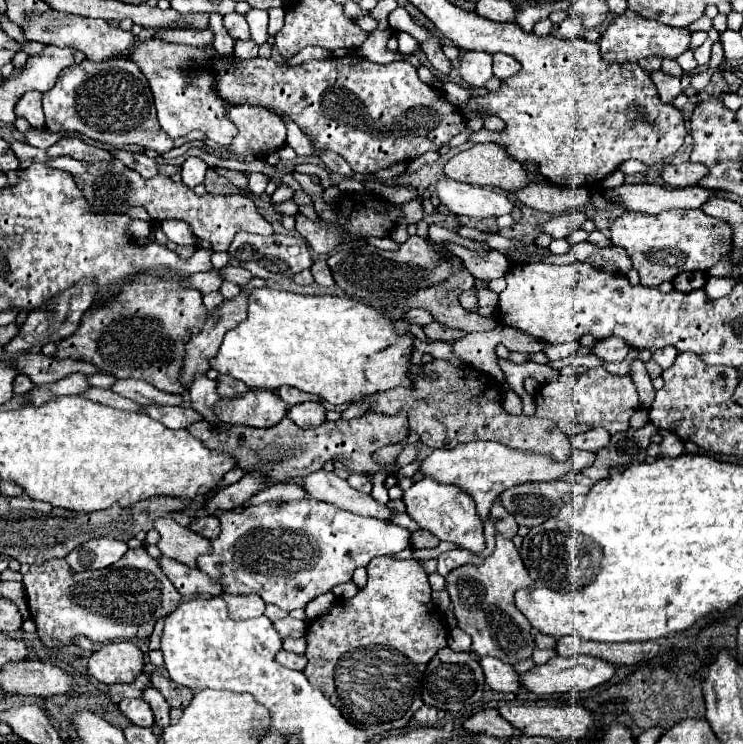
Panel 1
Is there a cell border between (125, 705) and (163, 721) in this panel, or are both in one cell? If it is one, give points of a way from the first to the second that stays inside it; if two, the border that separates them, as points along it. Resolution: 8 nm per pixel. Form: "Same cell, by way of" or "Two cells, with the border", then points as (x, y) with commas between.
Two cells, with the border (141, 698), (144, 702), (147, 702), (149, 704), (149, 707), (151, 707), (154, 715), (154, 724)

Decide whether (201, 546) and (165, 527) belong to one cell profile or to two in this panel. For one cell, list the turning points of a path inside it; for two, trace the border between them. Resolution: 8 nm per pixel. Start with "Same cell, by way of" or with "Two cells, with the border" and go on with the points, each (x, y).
Same cell, by way of (182, 540)

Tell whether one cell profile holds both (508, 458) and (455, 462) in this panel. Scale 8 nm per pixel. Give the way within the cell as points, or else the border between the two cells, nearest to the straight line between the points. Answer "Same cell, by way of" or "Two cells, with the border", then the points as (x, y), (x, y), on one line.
Same cell, by way of (458, 456)

